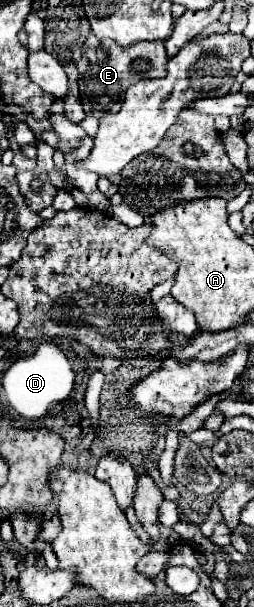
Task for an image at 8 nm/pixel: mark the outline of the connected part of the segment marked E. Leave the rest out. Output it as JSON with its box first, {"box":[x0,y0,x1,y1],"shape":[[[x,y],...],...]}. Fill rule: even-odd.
{"box":[79,34,169,120],"shape":[[[91,34],[83,44],[83,56],[79,60],[79,92],[81,92],[85,114],[101,120],[105,114],[117,112],[121,108],[121,100],[127,88],[145,76],[163,78],[167,74],[167,62],[169,56],[161,40],[137,42],[133,46],[121,48],[113,44],[113,40],[97,40]]]}

